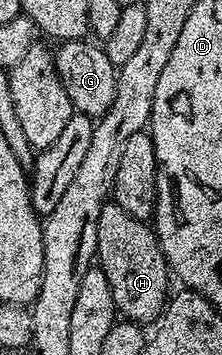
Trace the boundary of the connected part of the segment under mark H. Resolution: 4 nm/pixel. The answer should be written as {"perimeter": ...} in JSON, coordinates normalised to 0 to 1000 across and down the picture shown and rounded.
{"perimeter":[[[514,569],[468,575],[455,614],[437,614],[437,752],[473,772],[509,828],[518,876],[541,893],[631,918],[712,904],[761,842],[752,732],[698,668],[698,645],[658,620],[563,603]]]}

